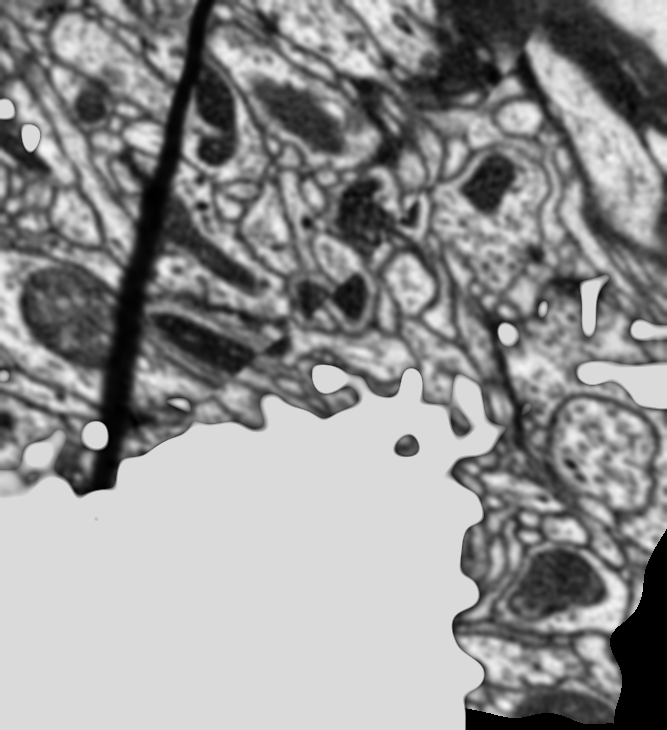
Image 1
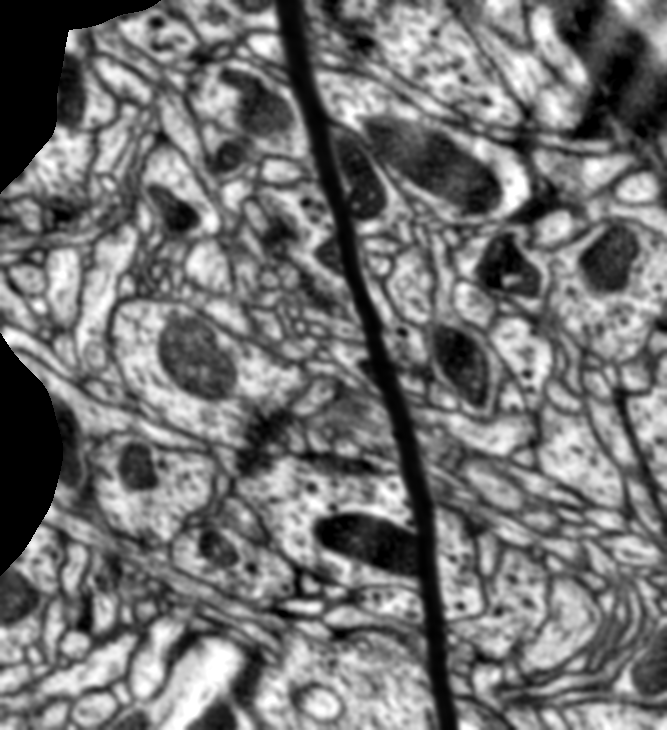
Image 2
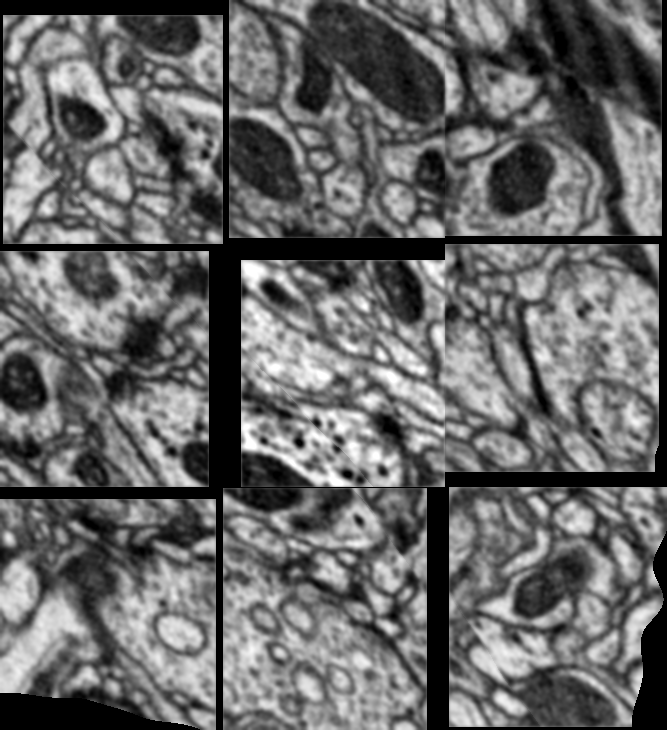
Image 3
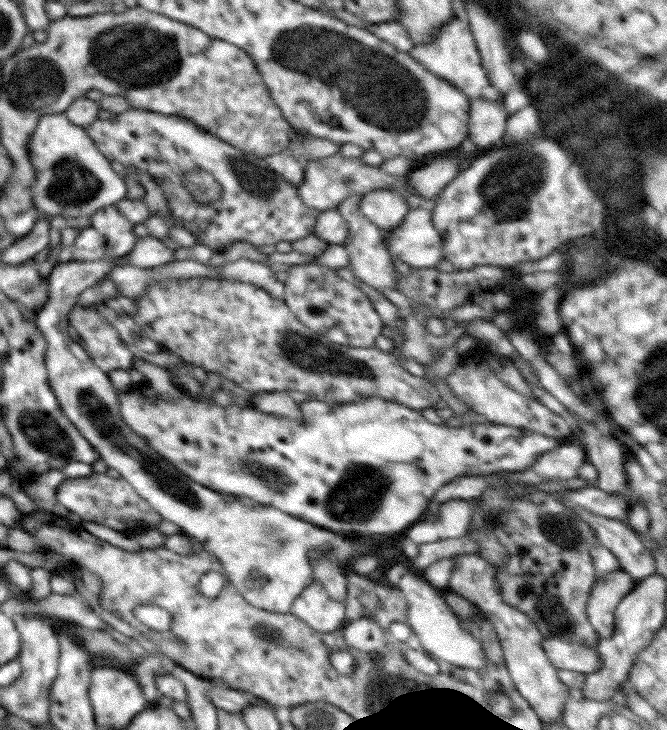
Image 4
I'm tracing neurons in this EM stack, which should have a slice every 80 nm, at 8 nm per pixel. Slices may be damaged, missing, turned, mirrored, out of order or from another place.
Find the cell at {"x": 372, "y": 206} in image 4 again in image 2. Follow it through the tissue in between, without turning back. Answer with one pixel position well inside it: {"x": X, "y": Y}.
{"x": 476, "y": 307}

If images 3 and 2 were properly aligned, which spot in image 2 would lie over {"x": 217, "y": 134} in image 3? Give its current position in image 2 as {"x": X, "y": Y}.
{"x": 324, "y": 222}

